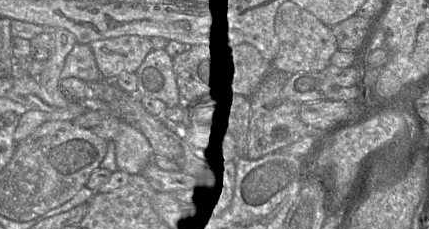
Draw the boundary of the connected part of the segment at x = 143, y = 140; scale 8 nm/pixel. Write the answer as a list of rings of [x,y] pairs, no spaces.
[[[120,123],[115,139],[110,141],[115,143],[115,161],[118,170],[136,175],[150,163],[153,150],[147,138],[127,123]]]

